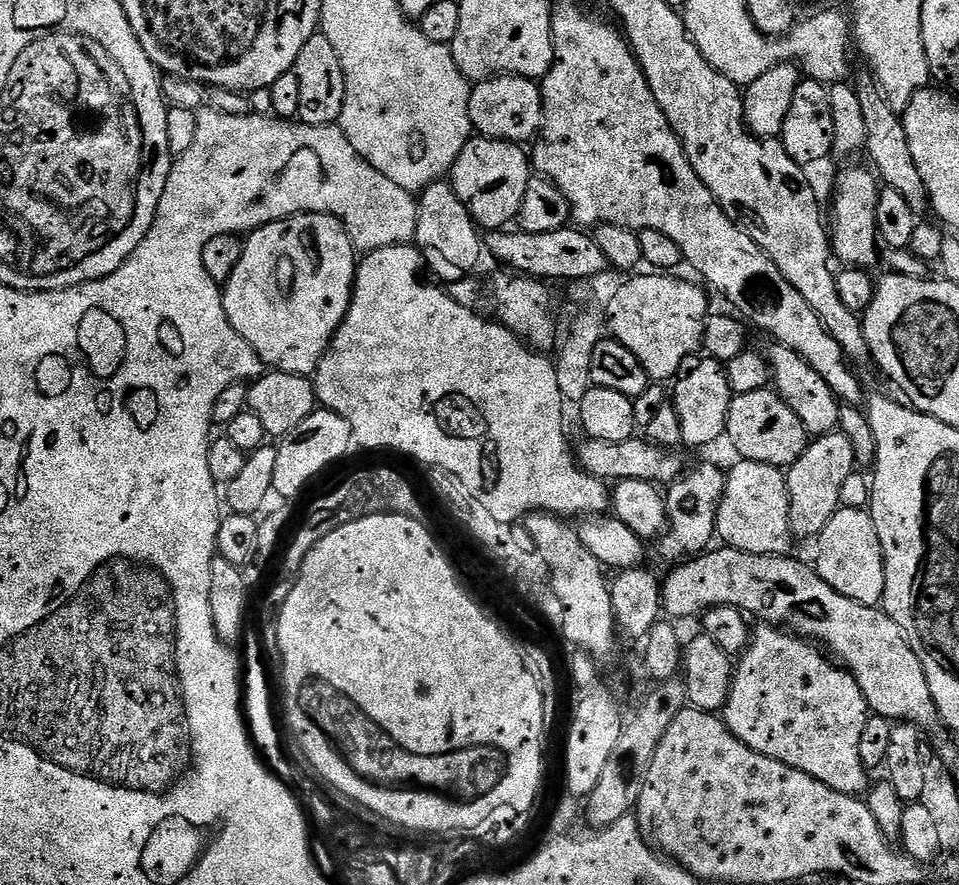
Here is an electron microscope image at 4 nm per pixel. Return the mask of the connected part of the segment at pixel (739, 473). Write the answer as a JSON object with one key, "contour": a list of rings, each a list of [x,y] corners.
{"contour":[[[740,460],[732,469],[727,469],[724,483],[724,497],[716,519],[716,535],[727,547],[737,548],[755,556],[787,556],[793,550],[794,537],[790,526],[790,498],[788,497],[788,477],[774,466],[762,462]]]}

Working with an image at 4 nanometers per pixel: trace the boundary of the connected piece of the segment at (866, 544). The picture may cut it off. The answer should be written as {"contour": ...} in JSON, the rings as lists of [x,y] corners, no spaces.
{"contour":[[[862,508],[836,509],[836,513],[826,522],[818,537],[814,567],[820,577],[838,594],[854,602],[873,606],[884,598],[886,570],[882,542],[878,542],[878,530],[874,530],[871,511]]]}

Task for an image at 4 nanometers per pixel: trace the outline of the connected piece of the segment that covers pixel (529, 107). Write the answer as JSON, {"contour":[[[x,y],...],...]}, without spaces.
{"contour":[[[495,76],[492,80],[479,81],[470,94],[470,122],[481,137],[523,145],[524,140],[535,141],[543,121],[544,95],[535,80],[524,76]]]}

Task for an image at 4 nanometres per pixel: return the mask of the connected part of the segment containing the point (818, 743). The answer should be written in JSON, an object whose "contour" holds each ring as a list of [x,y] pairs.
{"contour":[[[760,626],[757,632],[755,629],[746,651],[735,665],[732,693],[728,696],[722,719],[739,740],[750,746],[750,750],[786,762],[786,766],[794,766],[810,774],[810,778],[818,778],[818,782],[830,786],[830,790],[845,792],[848,796],[864,794],[870,787],[870,772],[862,762],[862,754],[858,754],[858,742],[870,709],[852,673],[823,654],[815,643],[793,636],[787,630],[775,626]]]}

